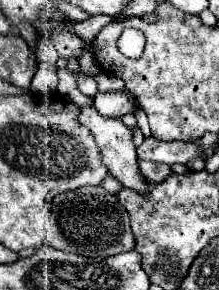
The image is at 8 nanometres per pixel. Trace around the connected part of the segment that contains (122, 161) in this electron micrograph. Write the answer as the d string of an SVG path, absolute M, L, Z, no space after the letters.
M80 107L80 115L78 121L90 129L96 145L100 147L100 159L104 161L104 167L108 167L108 171L128 189L134 189L138 193L146 193L146 179L138 169L136 163L136 147L132 143L132 131L120 121L120 119L108 119L102 117L94 107Z

